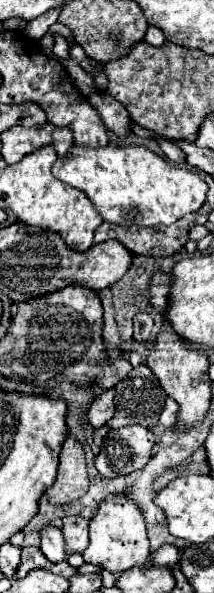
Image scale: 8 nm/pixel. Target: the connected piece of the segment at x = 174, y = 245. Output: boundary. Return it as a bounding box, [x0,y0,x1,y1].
[94,218,190,256]

